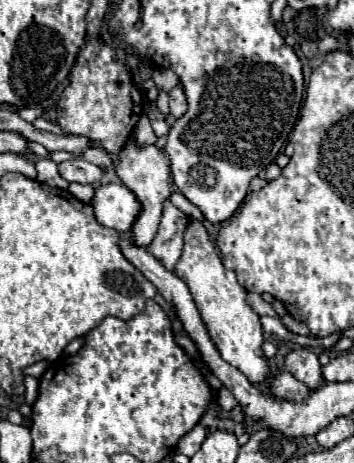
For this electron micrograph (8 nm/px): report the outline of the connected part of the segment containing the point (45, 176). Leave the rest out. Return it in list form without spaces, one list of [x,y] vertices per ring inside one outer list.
[[[40,159],[36,163],[36,171],[38,171],[38,181],[40,183],[46,183],[50,187],[58,187],[58,189],[66,189],[68,187],[68,181],[60,177],[58,173],[58,165],[52,161],[52,159]]]

